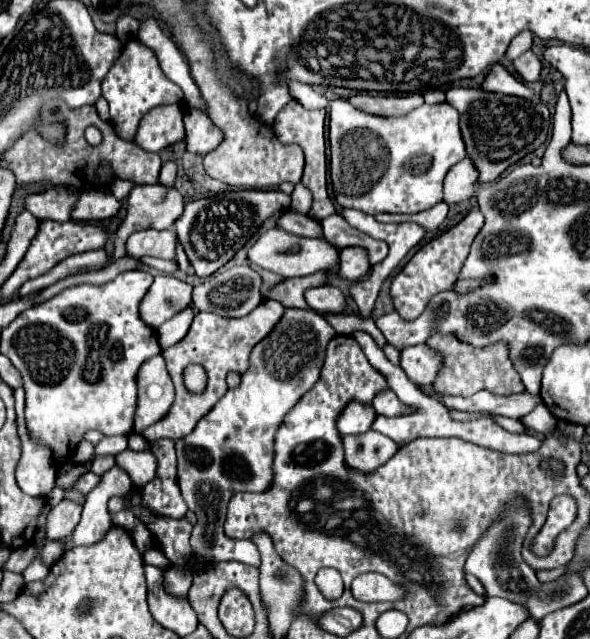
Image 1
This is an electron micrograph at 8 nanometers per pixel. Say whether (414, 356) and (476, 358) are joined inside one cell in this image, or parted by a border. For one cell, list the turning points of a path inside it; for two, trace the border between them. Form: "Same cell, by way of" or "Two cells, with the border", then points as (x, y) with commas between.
Two cells, with the border (426, 343), (432, 349), (439, 350), (443, 354), (445, 362), (444, 369), (442, 370), (442, 372), (439, 373), (437, 380), (432, 385)

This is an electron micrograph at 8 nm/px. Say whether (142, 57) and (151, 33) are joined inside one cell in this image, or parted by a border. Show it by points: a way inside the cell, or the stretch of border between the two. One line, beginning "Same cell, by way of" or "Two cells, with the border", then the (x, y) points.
Two cells, with the border (136, 38), (143, 45), (153, 50), (153, 53), (159, 60), (164, 76), (181, 88), (184, 95), (183, 105)

